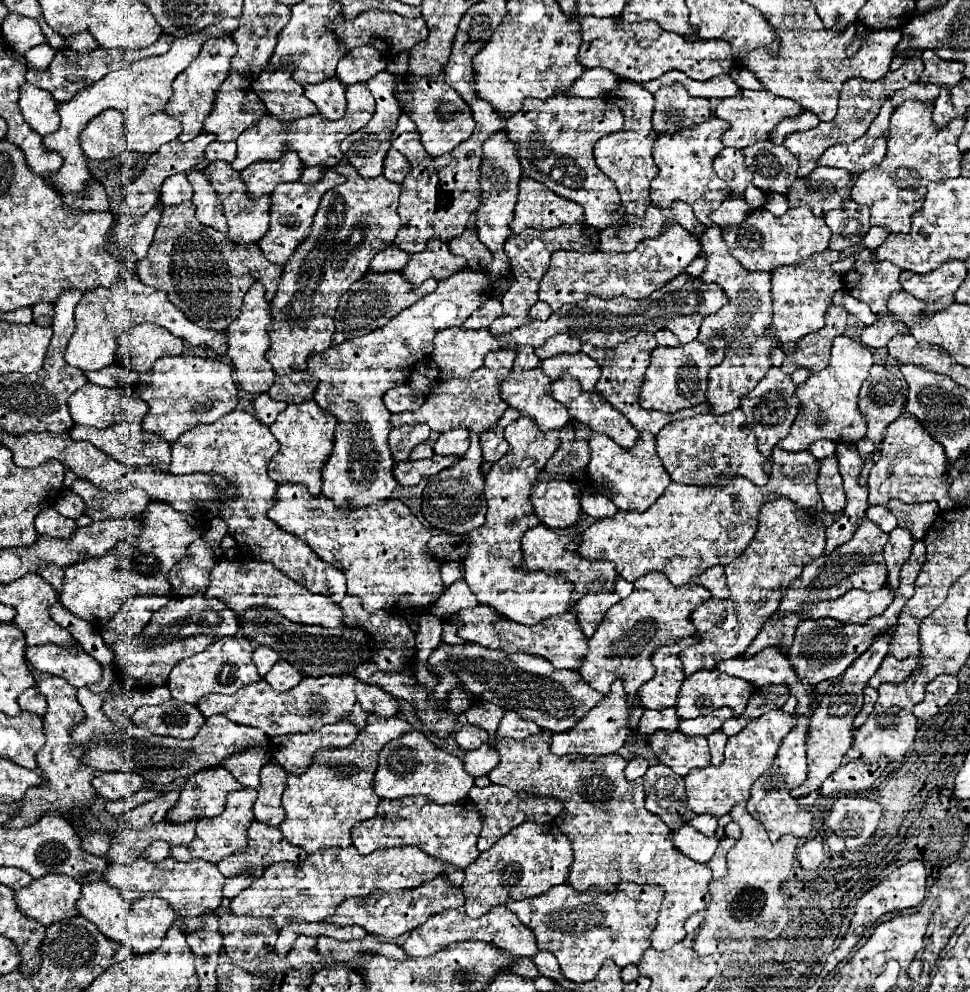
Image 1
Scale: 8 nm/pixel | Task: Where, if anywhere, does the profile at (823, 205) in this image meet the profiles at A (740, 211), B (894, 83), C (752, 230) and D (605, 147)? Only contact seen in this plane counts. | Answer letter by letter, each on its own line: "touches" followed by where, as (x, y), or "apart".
A: apart
B: touches (808, 173)
C: touches (809, 207)
D: apart

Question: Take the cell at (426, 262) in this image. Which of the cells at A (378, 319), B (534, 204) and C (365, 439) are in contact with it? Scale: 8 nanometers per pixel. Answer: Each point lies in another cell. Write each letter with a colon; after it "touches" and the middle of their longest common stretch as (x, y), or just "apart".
A: touches (413, 282)
B: apart
C: touches (452, 273)

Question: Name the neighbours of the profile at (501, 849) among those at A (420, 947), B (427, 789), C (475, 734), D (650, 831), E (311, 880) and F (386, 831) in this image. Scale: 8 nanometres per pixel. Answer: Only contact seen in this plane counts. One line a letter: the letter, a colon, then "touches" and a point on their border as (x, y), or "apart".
A: touches (483, 914)
B: apart
C: apart
D: touches (571, 847)
E: touches (463, 878)
F: touches (472, 861)

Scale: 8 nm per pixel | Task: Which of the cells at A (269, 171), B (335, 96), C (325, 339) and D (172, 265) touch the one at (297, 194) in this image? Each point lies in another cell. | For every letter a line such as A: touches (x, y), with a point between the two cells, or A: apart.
A: touches (283, 182)
B: apart
C: touches (318, 204)
D: touches (266, 257)

